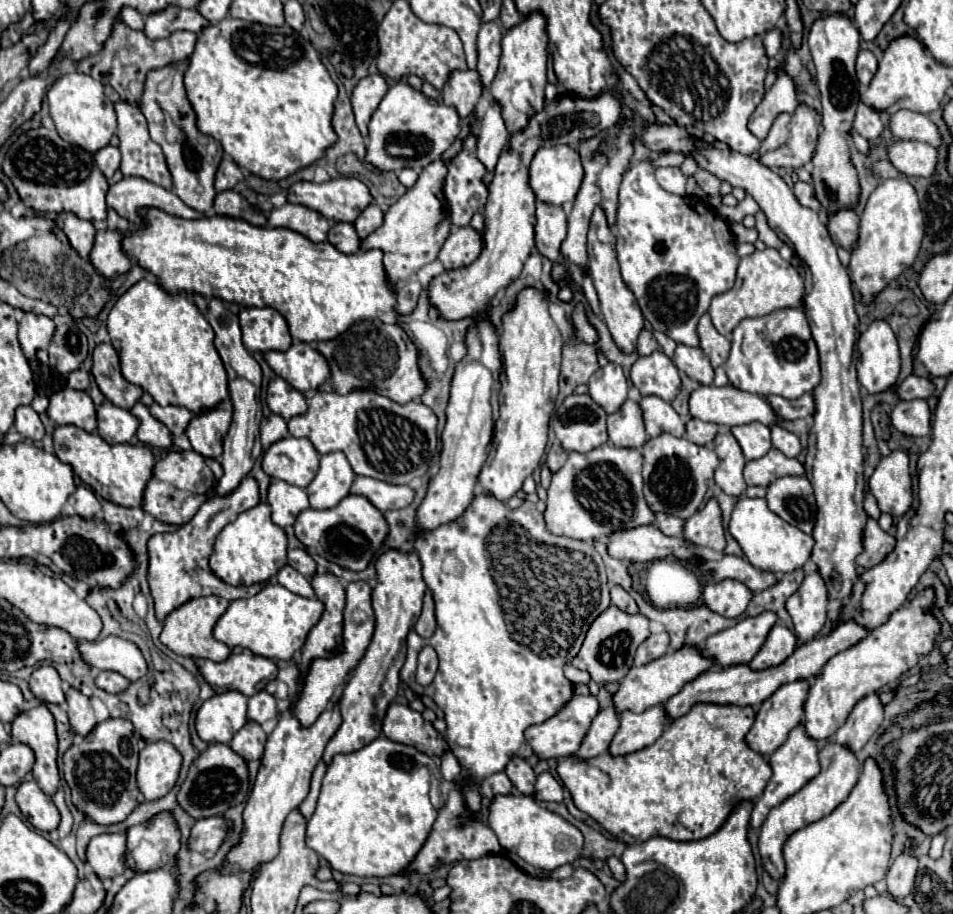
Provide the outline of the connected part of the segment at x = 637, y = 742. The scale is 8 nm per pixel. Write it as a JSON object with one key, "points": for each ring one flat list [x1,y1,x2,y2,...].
{"points":[[654,705,642,713,622,711,620,729,610,745,612,755,628,755,652,745,666,725,670,725,670,717,666,715,664,705]]}

